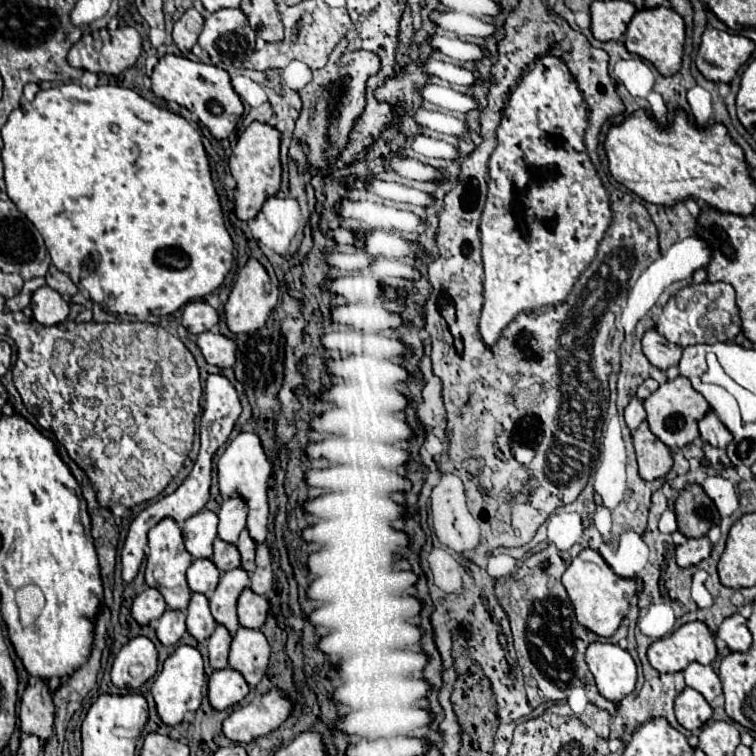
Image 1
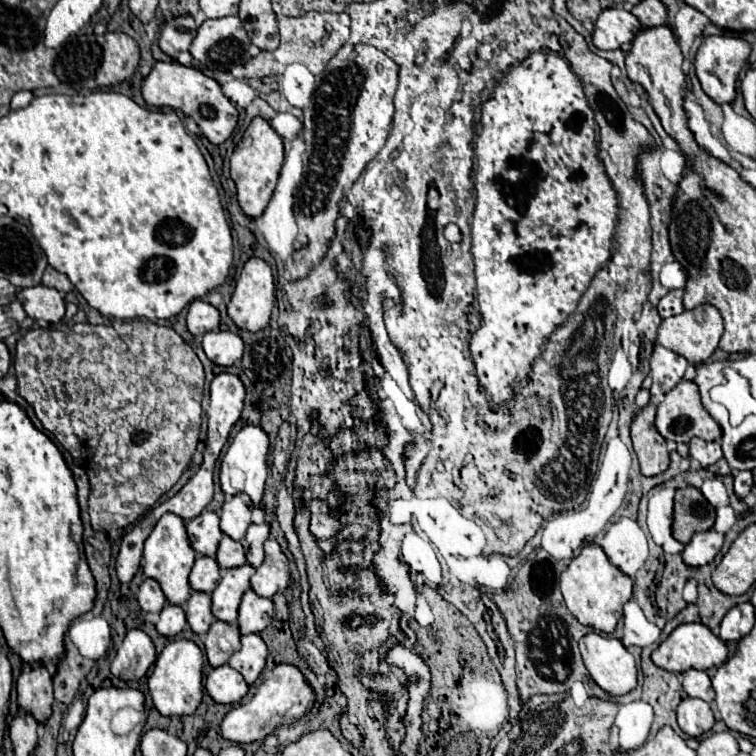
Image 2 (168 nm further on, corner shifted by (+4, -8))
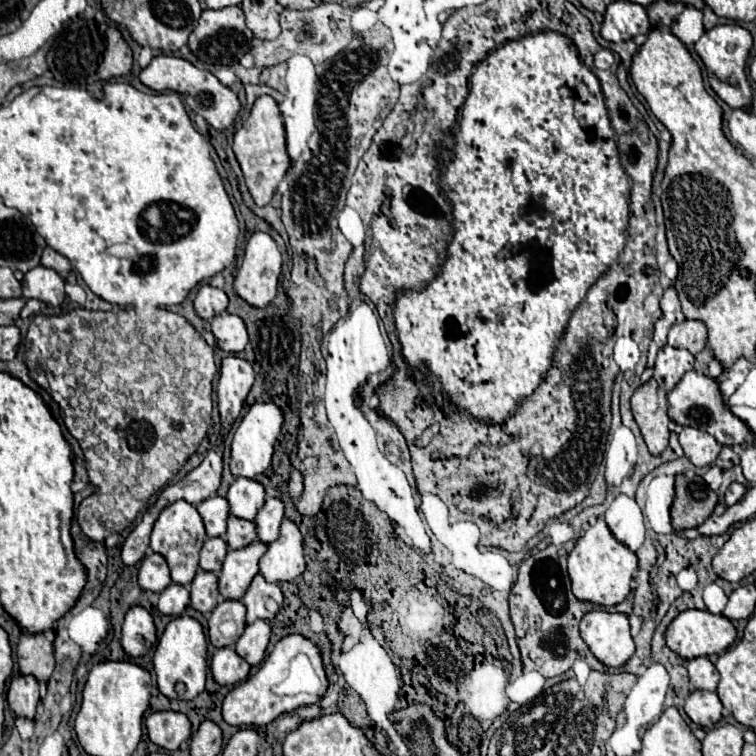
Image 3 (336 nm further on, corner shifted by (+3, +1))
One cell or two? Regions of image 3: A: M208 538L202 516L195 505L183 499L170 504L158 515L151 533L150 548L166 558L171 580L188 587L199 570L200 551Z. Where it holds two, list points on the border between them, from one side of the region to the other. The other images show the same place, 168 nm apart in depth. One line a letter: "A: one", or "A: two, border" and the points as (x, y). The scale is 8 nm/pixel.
A: one

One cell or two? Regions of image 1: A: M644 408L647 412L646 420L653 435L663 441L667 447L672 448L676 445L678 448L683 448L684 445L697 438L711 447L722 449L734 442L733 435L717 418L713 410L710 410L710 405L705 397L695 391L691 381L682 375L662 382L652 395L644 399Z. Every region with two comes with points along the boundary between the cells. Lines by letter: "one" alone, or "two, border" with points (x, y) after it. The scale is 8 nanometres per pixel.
A: two, border (710, 410), (697, 423), (700, 437)

